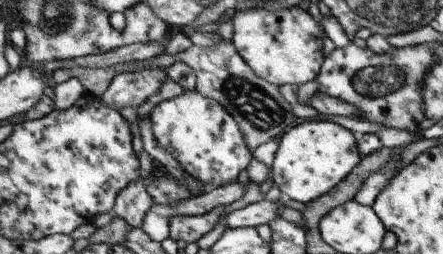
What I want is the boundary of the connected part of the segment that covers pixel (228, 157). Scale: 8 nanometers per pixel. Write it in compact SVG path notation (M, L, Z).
M187 91L158 104L149 117L152 134L191 177L207 187L228 186L250 162L250 150L232 116L214 100L200 92Z

